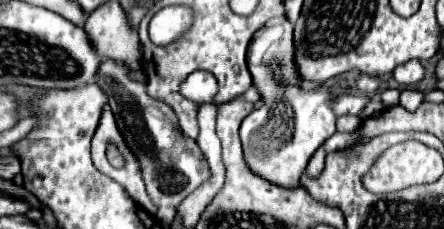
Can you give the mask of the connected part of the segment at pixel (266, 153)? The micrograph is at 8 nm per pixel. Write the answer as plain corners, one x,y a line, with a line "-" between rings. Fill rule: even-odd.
274,18
256,32
248,46
248,66
254,86
264,106
246,116
240,126
240,140
248,166
262,178
284,188
298,186
310,156
336,132
336,114
332,102
336,96
350,94
352,88
318,88
304,90
298,82
292,46
294,24
286,18

